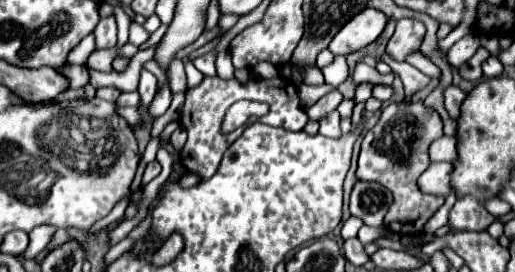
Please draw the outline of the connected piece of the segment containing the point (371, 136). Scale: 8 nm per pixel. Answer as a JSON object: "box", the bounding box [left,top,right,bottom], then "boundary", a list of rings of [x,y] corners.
{"box":[355,101,445,233],"boundary":[[[417,101],[411,105],[393,103],[383,107],[379,123],[365,135],[355,175],[359,181],[377,181],[393,193],[393,205],[389,207],[389,217],[385,217],[385,227],[389,231],[421,233],[425,221],[443,205],[445,197],[421,193],[417,187],[419,175],[429,167],[427,147],[441,135],[441,117]]]}

